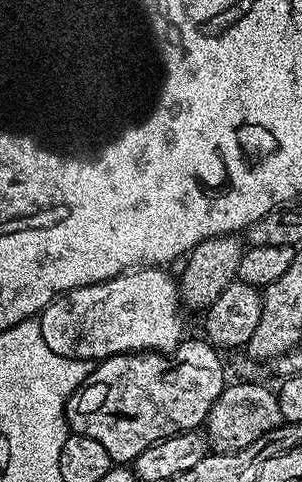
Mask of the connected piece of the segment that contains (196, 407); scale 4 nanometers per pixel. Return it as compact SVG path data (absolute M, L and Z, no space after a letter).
M182 340L172 353L120 353L107 357L94 368L92 375L74 391L65 408L65 420L73 433L87 435L107 447L115 463L132 463L156 441L187 433L204 426L205 417L225 390L227 378L221 366L222 354L208 340Z

